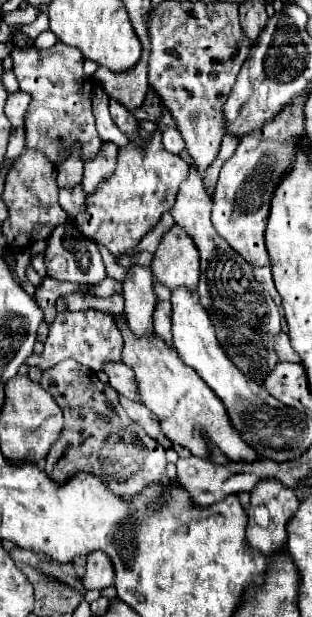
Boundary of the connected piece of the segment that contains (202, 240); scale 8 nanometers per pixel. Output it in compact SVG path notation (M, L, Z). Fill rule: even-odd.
M191 169L189 179L181 183L177 201L171 207L171 215L175 223L189 233L189 237L199 249L201 277L197 295L205 311L209 311L223 351L229 355L235 367L241 369L241 373L249 375L255 381L263 381L269 369L273 369L279 361L277 351L273 347L273 339L277 337L277 331L281 331L281 315L271 295L265 295L263 287L255 281L253 267L245 263L245 259L241 259L229 247L229 243L225 243L225 239L221 239L221 235L217 235L217 231L213 229L209 219L211 197L207 197L207 193L203 191L201 175L195 169Z

